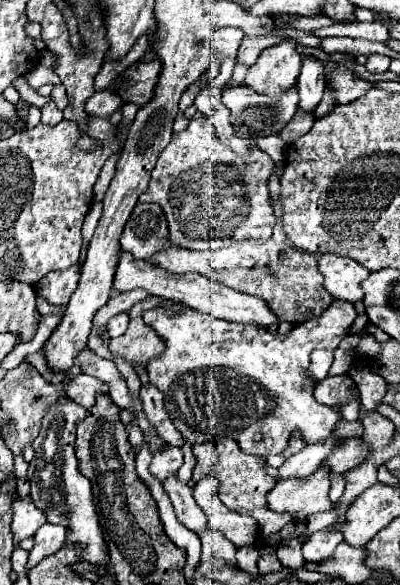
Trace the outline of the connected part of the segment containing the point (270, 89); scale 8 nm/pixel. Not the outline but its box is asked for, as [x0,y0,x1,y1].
[246,41,302,97]

